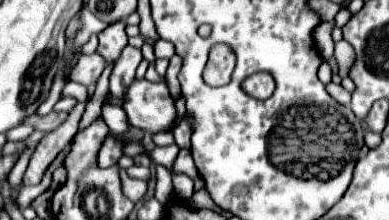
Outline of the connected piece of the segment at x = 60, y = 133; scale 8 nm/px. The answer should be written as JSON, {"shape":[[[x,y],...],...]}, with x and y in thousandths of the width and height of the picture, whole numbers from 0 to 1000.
{"shape":[[[201,464],[201,473],[190,482],[190,500],[180,509],[175,545],[170,545],[159,573],[149,573],[144,591],[134,591],[129,609],[118,609],[118,618],[103,636],[103,655],[87,673],[87,700],[82,700],[77,745],[72,745],[72,773],[62,782],[57,836],[72,836],[72,845],[103,836],[113,773],[134,745],[134,727],[149,709],[149,691],[154,691],[154,682],[185,636],[185,618],[195,609],[195,591],[201,591],[201,545],[206,545],[216,491],[221,491],[221,464]]]}

